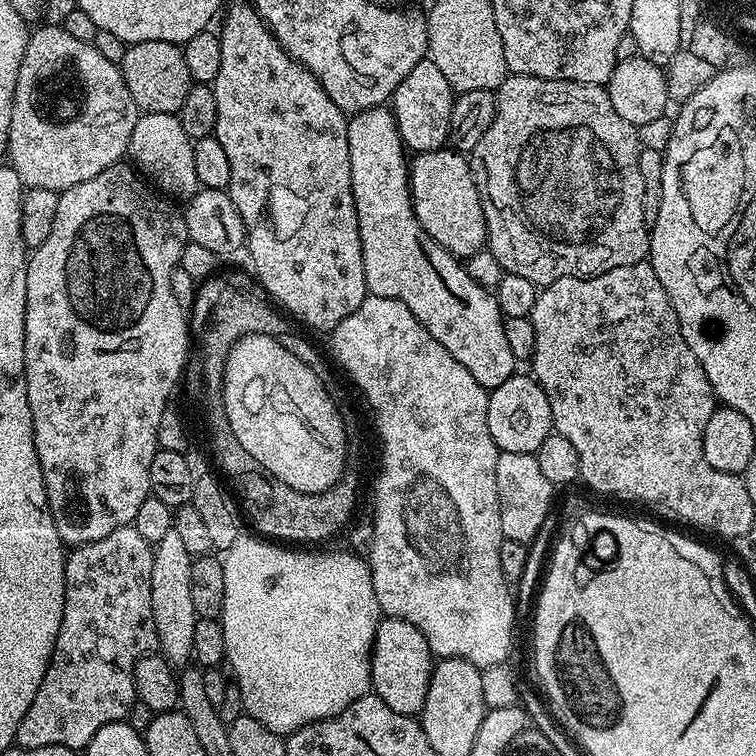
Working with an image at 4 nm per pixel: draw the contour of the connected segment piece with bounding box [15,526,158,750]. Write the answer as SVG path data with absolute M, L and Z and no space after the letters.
M134 526L110 530L106 538L98 538L98 542L86 542L77 544L67 553L64 561L64 613L62 622L58 630L56 645L52 651L52 661L48 663L46 674L42 678L42 686L38 694L34 694L34 702L30 702L30 710L26 710L26 718L18 726L18 734L15 743L22 748L37 748L38 746L66 746L83 750L88 747L88 743L102 730L102 726L107 724L118 724L127 721L128 712L136 704L136 687L134 686L134 666L143 656L155 653L157 651L157 639L154 624L154 614L151 613L151 588L150 574L153 569L153 545Z

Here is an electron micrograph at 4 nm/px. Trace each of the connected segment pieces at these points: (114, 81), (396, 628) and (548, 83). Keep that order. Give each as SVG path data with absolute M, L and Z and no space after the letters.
M44 24L37 28L40 29L29 35L26 54L22 54L22 66L18 70L6 156L12 159L9 160L11 168L28 188L61 193L125 159L138 109L134 98L130 98L130 90L126 90L119 64L102 58L91 43L66 34L61 25Z
M393 616L381 619L376 625L372 643L371 691L382 698L390 710L398 710L403 716L419 717L426 702L426 690L430 690L433 663L432 651L418 626L410 626L410 622L402 622Z
M508 75L502 82L502 86L495 89L496 94L496 113L494 114L494 122L490 122L490 130L486 130L486 134L482 134L482 139L478 141L478 146L474 146L474 150L470 154L470 163L472 165L472 173L474 174L474 182L478 186L478 194L482 198L482 210L486 214L486 230L488 231L487 251L494 254L494 258L503 266L505 272L513 272L514 274L522 274L522 278L530 278L530 282L534 282L537 286L547 286L558 282L558 278L566 278L567 276L597 276L606 270L614 270L618 266L630 266L631 264L639 264L648 256L648 242L650 239L650 225L644 220L642 214L642 194L644 187L642 186L642 174L638 170L638 158L640 157L641 143L638 135L637 125L626 122L626 118L618 115L618 110L614 110L614 106L610 103L607 87L603 84L587 84L586 82L566 82L565 80L547 80L546 78L534 78L533 76L514 76Z

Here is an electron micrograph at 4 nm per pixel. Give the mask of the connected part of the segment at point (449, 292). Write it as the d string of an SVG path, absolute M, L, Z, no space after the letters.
M387 107L367 108L348 116L348 149L350 150L350 186L354 194L354 206L358 214L358 234L362 238L362 266L366 274L366 286L373 296L394 298L402 302L422 322L422 326L474 378L481 386L489 390L502 386L518 368L514 354L510 354L510 345L506 343L504 322L506 317L500 312L495 295L489 289L478 286L470 278L467 267L453 256L418 222L412 205L412 192L408 189L409 157L404 143L400 141L400 131L396 117Z

